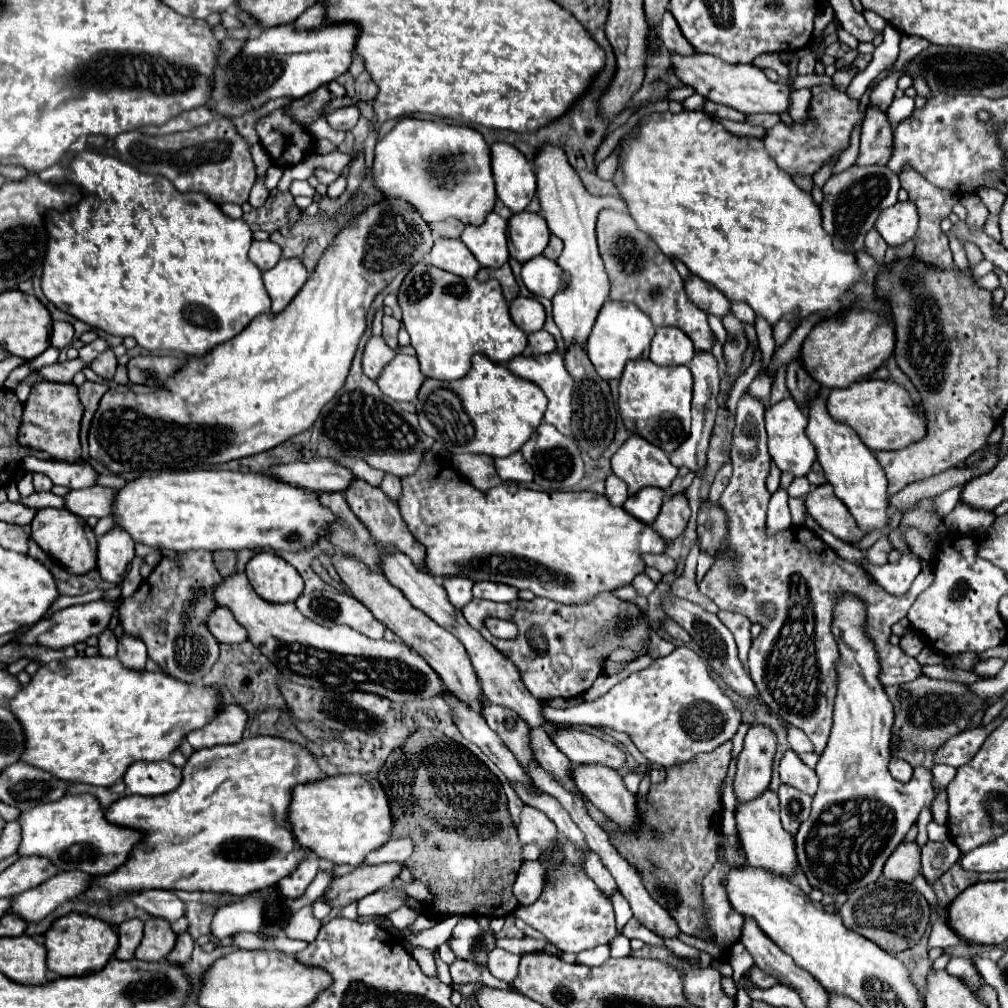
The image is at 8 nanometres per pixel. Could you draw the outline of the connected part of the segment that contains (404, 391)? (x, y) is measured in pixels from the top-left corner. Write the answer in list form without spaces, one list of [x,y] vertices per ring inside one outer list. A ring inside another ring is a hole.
[[[397,354],[389,364],[383,366],[377,376],[377,384],[383,394],[397,402],[413,402],[423,384],[425,376],[419,370],[417,358],[407,354]]]

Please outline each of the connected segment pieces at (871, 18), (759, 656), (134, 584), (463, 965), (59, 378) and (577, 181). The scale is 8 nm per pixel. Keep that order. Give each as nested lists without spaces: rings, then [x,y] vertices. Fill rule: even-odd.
[[[864,10],[863,15],[864,15],[867,23],[874,30],[882,31],[884,29],[884,27],[886,26],[886,24],[887,24],[887,21],[884,18],[882,18],[881,16],[879,16],[878,14],[876,14],[873,11]]]
[[[743,394],[735,416],[737,426],[733,430],[733,476],[719,500],[719,506],[727,514],[729,530],[723,538],[723,548],[719,550],[715,564],[703,576],[699,590],[721,610],[743,614],[751,622],[761,622],[763,630],[749,650],[747,666],[751,680],[755,682],[759,696],[769,710],[779,714],[791,726],[803,730],[815,744],[815,752],[821,754],[831,732],[833,700],[839,682],[835,670],[839,648],[831,632],[837,598],[843,594],[853,594],[865,602],[865,630],[879,656],[879,682],[885,688],[907,684],[921,674],[921,666],[915,658],[901,654],[899,646],[889,644],[891,626],[901,620],[915,598],[931,586],[935,578],[933,560],[927,562],[905,594],[893,596],[885,592],[863,568],[839,558],[837,552],[811,530],[789,528],[773,538],[767,538],[765,514],[771,494],[765,488],[765,478],[769,474],[771,456],[767,452],[767,432],[763,418],[763,404],[757,398]],[[739,586],[743,586],[741,594],[737,594]],[[763,602],[773,602],[777,606],[775,618],[761,616],[759,606]]]
[[[135,558],[133,560],[133,564],[131,564],[131,570],[129,570],[129,574],[125,576],[125,580],[123,580],[123,584],[121,584],[121,594],[127,598],[127,596],[131,596],[137,588],[139,588],[139,584],[141,584],[141,574],[139,574],[139,566],[143,564],[143,560],[141,558]]]
[[[455,960],[451,964],[451,978],[455,984],[467,984],[467,982],[483,982],[483,984],[493,984],[497,988],[511,988],[507,982],[495,980],[485,966],[477,966],[471,960]]]
[[[81,359],[66,360],[64,362],[57,362],[51,366],[43,366],[37,370],[37,374],[41,374],[43,380],[51,380],[51,382],[71,382],[73,376],[84,368],[90,367],[89,364],[84,363]]]
[[[541,144],[535,152],[537,170],[537,198],[541,204],[541,216],[547,220],[549,230],[563,240],[565,248],[557,258],[561,270],[569,274],[567,286],[553,296],[553,320],[563,334],[567,346],[581,344],[585,348],[589,332],[595,324],[597,312],[609,298],[609,278],[603,268],[603,260],[595,242],[595,220],[599,210],[610,208],[627,213],[627,205],[617,196],[593,196],[585,190],[581,178],[569,164],[563,148],[555,144]]]

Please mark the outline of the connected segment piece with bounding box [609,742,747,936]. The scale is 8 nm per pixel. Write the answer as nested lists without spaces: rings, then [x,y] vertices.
[[[725,742],[715,752],[697,756],[697,760],[693,760],[693,764],[681,764],[679,768],[669,768],[667,778],[661,784],[651,784],[647,798],[637,796],[637,810],[639,810],[641,824],[635,830],[621,830],[621,836],[609,836],[613,846],[617,848],[617,852],[629,864],[635,866],[635,870],[639,872],[639,876],[643,880],[643,886],[653,896],[653,900],[659,902],[671,914],[671,918],[677,922],[679,930],[689,936],[693,932],[697,932],[697,928],[701,928],[701,882],[703,882],[705,874],[721,858],[729,866],[741,866],[747,862],[745,852],[739,844],[739,838],[725,836],[719,828],[721,812],[723,812],[721,782],[727,776],[727,766],[731,762],[731,748],[733,748],[733,744]]]

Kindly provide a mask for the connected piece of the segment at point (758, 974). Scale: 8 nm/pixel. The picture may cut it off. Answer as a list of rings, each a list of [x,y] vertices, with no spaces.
[[[753,968],[751,980],[753,980],[757,986],[761,986],[761,988],[769,988],[769,986],[775,986],[775,984],[777,984],[777,980],[773,980],[773,976],[761,972],[759,968]]]

